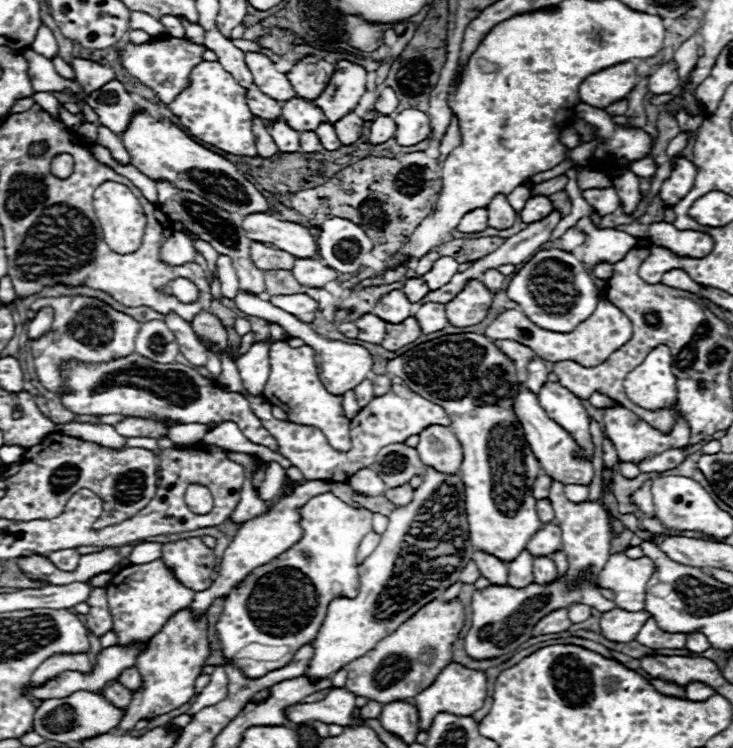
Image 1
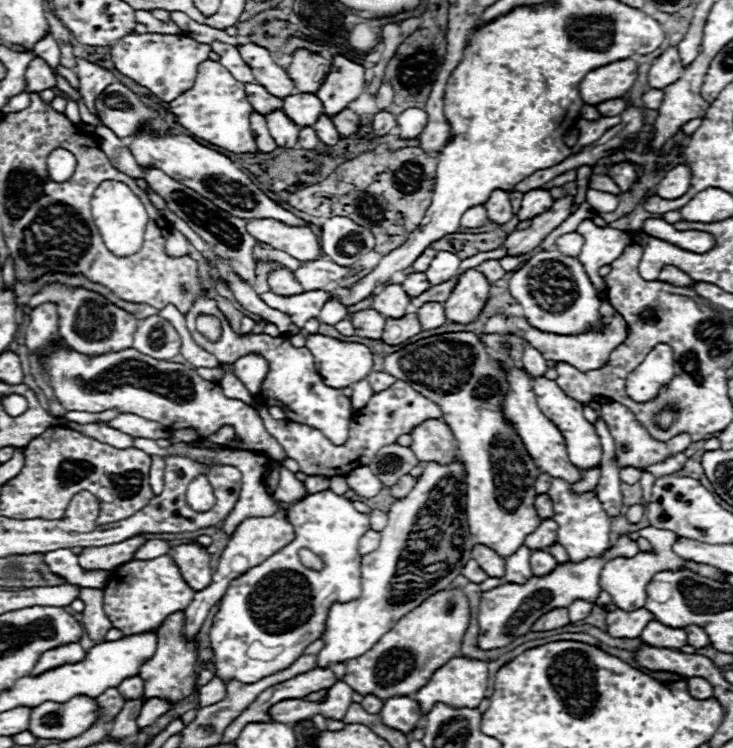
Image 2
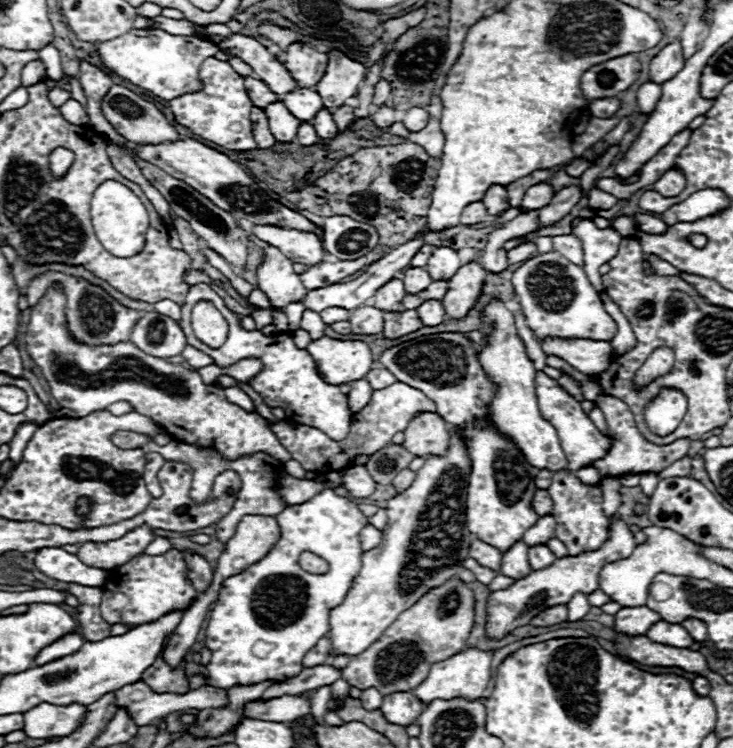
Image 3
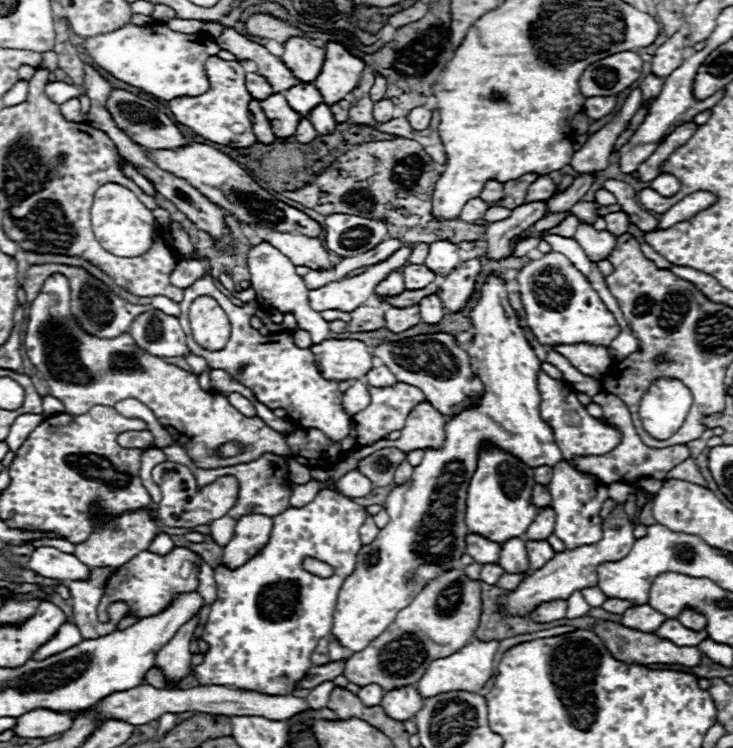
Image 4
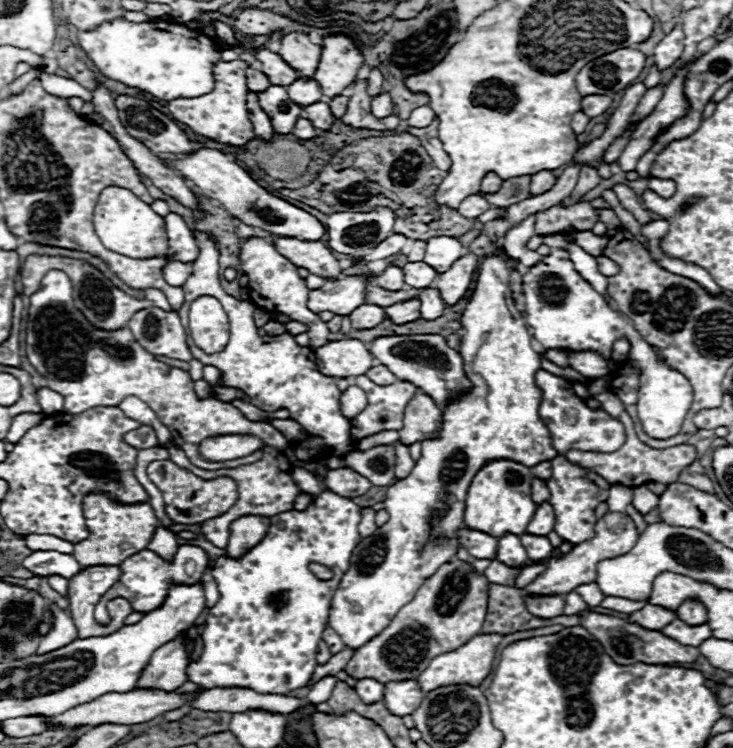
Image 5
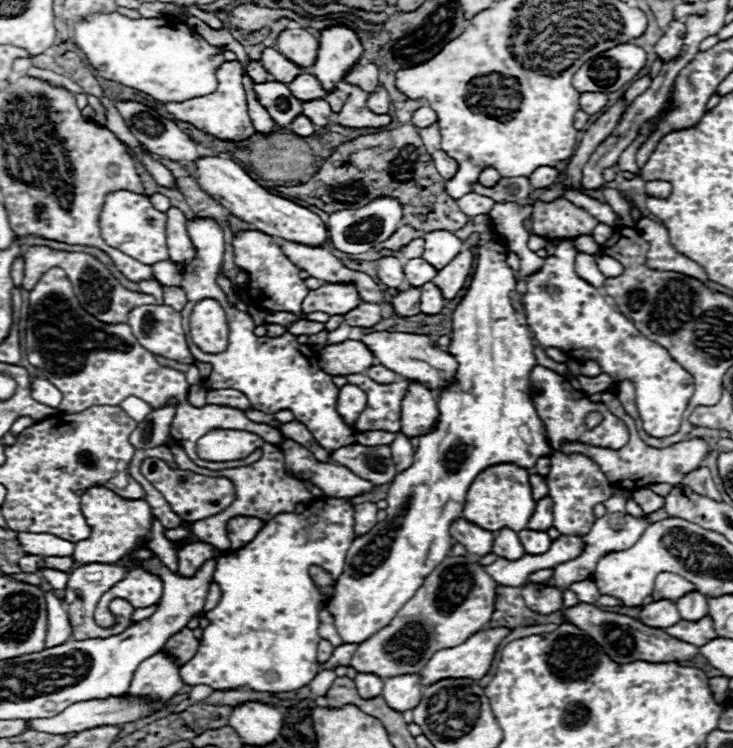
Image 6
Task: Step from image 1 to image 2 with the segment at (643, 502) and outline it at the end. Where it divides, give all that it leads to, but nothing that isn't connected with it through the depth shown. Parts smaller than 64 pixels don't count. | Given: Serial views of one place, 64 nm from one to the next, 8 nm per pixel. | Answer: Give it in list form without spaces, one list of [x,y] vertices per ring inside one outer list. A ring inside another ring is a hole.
[[[644,472],[642,478],[640,478],[640,484],[642,484],[642,500],[644,500],[644,504],[648,504],[650,502],[650,496],[652,496],[654,476],[650,472]]]

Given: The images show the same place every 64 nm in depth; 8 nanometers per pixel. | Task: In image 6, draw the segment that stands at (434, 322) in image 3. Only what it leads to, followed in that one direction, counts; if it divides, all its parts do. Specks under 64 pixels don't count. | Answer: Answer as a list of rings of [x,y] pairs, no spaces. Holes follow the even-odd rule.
[[[430,282],[430,284],[424,284],[420,288],[420,294],[422,294],[422,304],[420,304],[422,314],[432,316],[432,314],[440,314],[442,312],[442,308],[444,308],[444,296],[442,296],[440,288],[436,288]]]

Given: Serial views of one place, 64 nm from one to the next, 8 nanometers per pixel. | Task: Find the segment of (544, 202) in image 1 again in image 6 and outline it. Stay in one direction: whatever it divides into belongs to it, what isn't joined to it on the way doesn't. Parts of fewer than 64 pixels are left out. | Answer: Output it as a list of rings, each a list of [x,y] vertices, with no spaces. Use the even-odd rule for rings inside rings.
[[[540,166],[528,178],[530,178],[532,188],[548,188],[548,186],[552,186],[556,182],[558,170],[552,168],[552,166]]]

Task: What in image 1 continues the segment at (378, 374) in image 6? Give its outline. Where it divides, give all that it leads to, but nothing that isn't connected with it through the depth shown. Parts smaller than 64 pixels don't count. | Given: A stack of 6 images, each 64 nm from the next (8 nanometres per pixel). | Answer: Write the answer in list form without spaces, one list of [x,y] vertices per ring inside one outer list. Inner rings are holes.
[[[372,376],[372,384],[374,384],[374,396],[384,396],[390,390],[392,380],[390,376]]]

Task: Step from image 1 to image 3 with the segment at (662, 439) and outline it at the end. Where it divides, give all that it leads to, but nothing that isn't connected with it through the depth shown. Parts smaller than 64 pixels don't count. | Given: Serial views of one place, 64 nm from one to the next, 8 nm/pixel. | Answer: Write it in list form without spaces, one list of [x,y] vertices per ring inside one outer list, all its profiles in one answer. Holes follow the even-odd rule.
[[[600,394],[598,400],[594,402],[606,416],[606,422],[608,422],[608,428],[610,428],[610,434],[612,438],[616,440],[610,448],[610,452],[596,460],[592,466],[600,470],[602,476],[622,476],[622,474],[628,474],[628,472],[636,472],[636,474],[642,474],[642,472],[658,472],[662,468],[666,468],[668,464],[672,464],[674,460],[686,456],[688,448],[690,448],[690,440],[688,438],[680,438],[672,444],[666,444],[666,446],[656,446],[652,442],[648,442],[636,428],[636,422],[634,422],[634,416],[630,412],[630,408],[626,404],[622,404],[620,400],[616,398],[610,398],[606,394]]]

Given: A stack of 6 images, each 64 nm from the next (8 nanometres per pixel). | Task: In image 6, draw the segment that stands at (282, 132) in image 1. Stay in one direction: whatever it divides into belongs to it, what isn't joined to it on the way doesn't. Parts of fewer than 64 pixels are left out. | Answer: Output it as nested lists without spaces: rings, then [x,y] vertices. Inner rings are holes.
[[[282,82],[256,84],[254,92],[278,128],[288,128],[294,122],[294,116],[302,114],[302,102],[296,100]]]

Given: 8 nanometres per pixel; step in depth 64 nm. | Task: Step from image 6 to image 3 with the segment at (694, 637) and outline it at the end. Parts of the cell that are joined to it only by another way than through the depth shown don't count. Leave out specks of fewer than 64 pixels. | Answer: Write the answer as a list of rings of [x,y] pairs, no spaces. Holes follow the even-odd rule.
[[[662,620],[654,624],[646,636],[658,644],[670,644],[674,648],[688,648],[692,644],[690,634],[680,624],[666,624]]]

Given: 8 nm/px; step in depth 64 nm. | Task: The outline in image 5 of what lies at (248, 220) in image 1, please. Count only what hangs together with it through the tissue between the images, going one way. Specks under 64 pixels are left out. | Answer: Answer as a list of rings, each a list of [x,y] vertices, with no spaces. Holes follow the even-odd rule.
[[[274,236],[274,246],[292,264],[296,264],[298,268],[306,268],[312,274],[326,276],[326,278],[338,278],[342,274],[338,260],[332,256],[330,248],[324,246],[320,240],[310,242],[310,240],[290,238],[290,236]]]

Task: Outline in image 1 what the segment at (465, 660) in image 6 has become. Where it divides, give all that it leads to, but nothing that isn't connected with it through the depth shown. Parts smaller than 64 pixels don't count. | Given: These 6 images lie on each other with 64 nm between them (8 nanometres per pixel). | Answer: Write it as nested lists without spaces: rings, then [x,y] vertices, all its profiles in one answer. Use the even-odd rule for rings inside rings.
[[[448,664],[438,678],[430,684],[430,688],[422,690],[412,704],[418,708],[418,718],[420,718],[420,730],[428,732],[432,718],[438,712],[454,712],[454,716],[472,716],[476,710],[482,708],[486,700],[486,674],[484,672],[474,672],[466,670],[458,664]]]

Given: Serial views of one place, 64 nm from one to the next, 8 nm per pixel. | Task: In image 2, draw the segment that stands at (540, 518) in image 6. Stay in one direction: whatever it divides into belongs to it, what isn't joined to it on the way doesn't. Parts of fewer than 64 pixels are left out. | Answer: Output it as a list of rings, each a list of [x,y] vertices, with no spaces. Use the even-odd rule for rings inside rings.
[[[552,518],[542,520],[542,524],[526,538],[524,546],[530,550],[546,550],[550,546],[554,546],[554,542],[558,542],[558,524],[554,524]]]

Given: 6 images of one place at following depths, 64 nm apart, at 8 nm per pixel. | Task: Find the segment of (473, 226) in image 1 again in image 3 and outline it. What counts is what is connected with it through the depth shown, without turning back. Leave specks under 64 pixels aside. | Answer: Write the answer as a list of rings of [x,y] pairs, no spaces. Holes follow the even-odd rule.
[[[476,202],[476,204],[468,204],[462,212],[462,218],[460,218],[460,224],[466,224],[466,226],[472,226],[472,224],[480,224],[484,222],[486,218],[486,206],[482,202]]]

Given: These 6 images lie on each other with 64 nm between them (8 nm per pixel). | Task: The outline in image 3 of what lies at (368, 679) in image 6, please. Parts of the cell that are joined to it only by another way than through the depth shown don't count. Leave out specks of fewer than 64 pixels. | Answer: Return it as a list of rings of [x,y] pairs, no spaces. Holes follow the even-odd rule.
[[[376,688],[364,690],[362,696],[360,696],[360,700],[362,700],[362,706],[370,708],[370,710],[374,710],[374,708],[380,710],[380,706],[382,706],[382,694]]]

